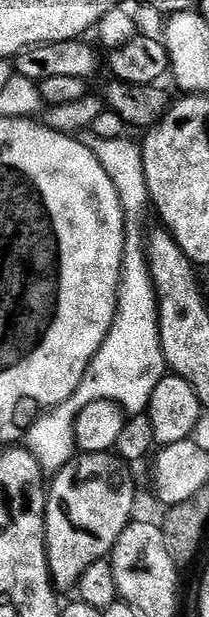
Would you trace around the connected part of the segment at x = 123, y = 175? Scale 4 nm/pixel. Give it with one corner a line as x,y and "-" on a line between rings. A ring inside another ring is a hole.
90,137
87,142
95,160
103,164
103,172
111,176
111,184
115,184
115,192
119,196
119,204
125,217
121,289
117,292
117,315
113,317
109,335
89,363
85,379
62,406
46,410
40,418
34,420
27,431
27,448
46,472
62,470
78,453
75,426
79,412
83,412
87,404
99,401
116,402
130,415
146,413
159,380
167,374
159,336
161,318
157,315
157,289
149,271
147,229
145,230
145,225
149,222
149,210
151,214
151,199
141,146
129,141
128,137
115,140

